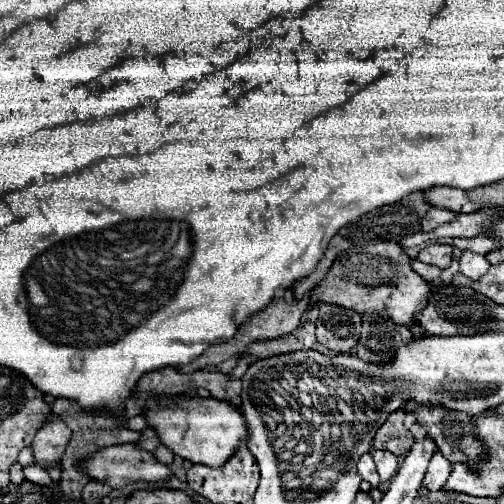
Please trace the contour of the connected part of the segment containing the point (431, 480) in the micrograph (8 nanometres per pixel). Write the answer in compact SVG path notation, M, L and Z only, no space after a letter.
M436 452L428 464L428 470L424 476L424 486L428 490L440 490L446 484L450 472L452 472L452 462L446 460L440 452Z

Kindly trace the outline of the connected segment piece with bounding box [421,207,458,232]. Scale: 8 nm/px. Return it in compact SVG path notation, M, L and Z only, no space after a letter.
M432 207L427 215L422 218L422 231L429 232L440 226L440 224L452 222L452 220L456 220L456 218L458 218L458 214L452 214L450 210L440 210L440 208Z

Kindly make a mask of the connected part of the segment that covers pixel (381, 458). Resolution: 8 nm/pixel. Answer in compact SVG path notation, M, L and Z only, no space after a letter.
M372 450L372 458L376 462L380 482L390 482L398 472L398 458L388 450Z

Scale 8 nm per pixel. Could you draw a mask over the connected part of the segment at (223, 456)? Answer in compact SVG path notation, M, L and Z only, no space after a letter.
M176 396L172 400L162 398L160 404L148 404L148 424L158 430L160 442L166 444L174 454L200 462L212 468L222 468L232 454L238 450L242 442L248 442L250 432L246 426L246 418L238 406L228 404L226 400L216 398L200 398L200 396Z

